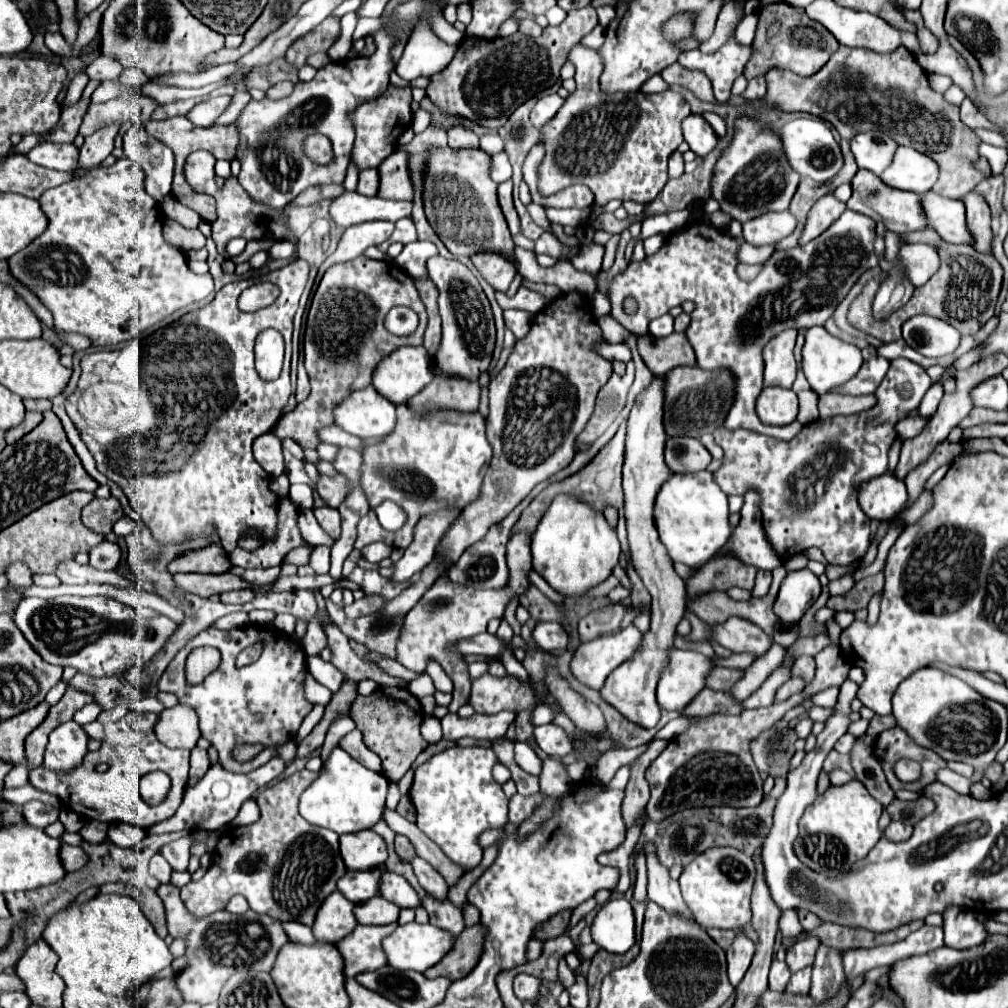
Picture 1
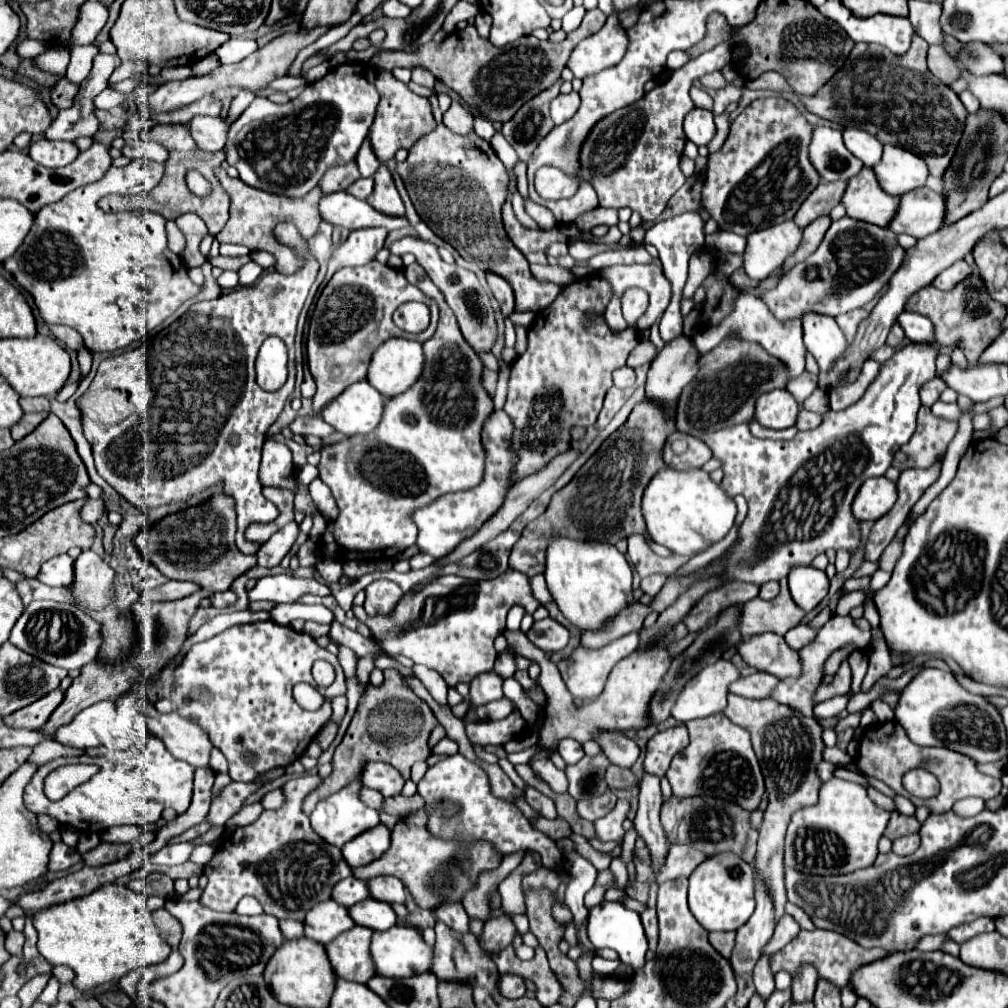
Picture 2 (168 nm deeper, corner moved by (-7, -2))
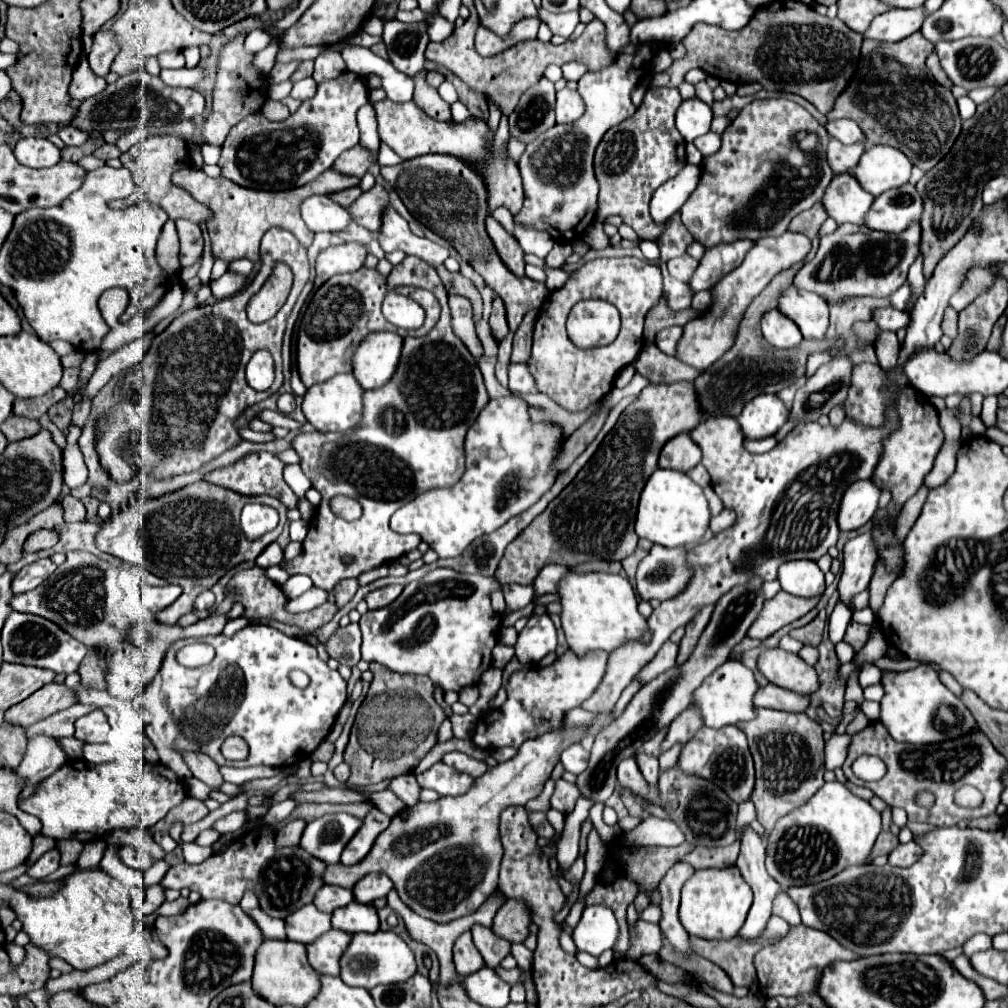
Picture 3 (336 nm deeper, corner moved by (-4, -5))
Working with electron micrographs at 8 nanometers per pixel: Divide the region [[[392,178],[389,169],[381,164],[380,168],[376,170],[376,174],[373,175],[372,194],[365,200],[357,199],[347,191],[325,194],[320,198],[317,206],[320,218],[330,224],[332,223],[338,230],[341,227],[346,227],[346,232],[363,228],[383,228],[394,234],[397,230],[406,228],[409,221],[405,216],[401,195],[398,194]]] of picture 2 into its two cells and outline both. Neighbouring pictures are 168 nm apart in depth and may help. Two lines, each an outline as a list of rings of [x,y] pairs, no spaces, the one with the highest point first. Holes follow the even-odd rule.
[[[383,164],[373,175],[374,188],[372,194],[365,199],[366,203],[376,209],[376,212],[384,213],[392,217],[404,217],[405,208],[399,195],[389,169]]]
[[[347,191],[325,194],[318,202],[320,218],[332,223],[338,230],[346,227],[346,232],[363,228],[383,228],[392,234],[409,225],[404,217],[392,217],[376,212],[365,200],[357,199]]]

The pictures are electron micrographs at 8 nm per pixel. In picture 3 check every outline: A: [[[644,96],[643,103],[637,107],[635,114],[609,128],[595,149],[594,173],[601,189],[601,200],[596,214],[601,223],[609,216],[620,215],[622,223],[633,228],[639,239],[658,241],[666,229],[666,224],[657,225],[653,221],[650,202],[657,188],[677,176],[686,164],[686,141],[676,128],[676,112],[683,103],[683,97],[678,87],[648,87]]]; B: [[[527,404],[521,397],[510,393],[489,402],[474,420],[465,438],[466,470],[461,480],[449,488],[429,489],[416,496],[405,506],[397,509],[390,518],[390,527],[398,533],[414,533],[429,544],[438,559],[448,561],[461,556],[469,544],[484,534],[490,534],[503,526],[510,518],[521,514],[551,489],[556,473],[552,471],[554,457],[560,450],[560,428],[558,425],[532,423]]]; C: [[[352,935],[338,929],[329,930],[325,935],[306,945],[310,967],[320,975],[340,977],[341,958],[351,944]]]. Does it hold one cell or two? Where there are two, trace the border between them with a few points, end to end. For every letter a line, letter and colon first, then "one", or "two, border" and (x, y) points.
A: one
B: one
C: one

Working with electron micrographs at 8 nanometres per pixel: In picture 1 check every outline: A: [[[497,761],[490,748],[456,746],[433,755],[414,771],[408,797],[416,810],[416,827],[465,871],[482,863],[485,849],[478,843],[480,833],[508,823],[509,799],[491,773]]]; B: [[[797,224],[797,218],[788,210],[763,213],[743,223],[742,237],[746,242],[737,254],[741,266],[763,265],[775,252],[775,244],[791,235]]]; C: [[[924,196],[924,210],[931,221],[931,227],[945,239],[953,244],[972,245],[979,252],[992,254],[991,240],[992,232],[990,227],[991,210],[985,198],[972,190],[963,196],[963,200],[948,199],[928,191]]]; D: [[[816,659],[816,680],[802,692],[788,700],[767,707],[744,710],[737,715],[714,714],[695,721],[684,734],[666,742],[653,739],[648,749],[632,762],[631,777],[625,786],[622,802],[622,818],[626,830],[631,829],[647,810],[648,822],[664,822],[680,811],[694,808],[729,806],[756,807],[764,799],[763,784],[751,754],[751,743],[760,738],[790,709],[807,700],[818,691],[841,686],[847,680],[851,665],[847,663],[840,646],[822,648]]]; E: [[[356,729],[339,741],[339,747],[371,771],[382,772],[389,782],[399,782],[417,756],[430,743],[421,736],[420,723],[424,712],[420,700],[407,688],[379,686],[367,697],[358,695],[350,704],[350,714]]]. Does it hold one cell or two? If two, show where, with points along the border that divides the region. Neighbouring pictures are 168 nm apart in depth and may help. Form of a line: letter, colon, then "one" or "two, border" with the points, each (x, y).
A: one
B: two, border (745, 242), (752, 245), (774, 244)
C: two, border (962, 200), (965, 207), (968, 229), (975, 237), (975, 241), (971, 244)
D: two, border (668, 742), (644, 770), (644, 778), (649, 787), (645, 808)
E: two, border (357, 728), (362, 734), (364, 743), (380, 759), (382, 771)

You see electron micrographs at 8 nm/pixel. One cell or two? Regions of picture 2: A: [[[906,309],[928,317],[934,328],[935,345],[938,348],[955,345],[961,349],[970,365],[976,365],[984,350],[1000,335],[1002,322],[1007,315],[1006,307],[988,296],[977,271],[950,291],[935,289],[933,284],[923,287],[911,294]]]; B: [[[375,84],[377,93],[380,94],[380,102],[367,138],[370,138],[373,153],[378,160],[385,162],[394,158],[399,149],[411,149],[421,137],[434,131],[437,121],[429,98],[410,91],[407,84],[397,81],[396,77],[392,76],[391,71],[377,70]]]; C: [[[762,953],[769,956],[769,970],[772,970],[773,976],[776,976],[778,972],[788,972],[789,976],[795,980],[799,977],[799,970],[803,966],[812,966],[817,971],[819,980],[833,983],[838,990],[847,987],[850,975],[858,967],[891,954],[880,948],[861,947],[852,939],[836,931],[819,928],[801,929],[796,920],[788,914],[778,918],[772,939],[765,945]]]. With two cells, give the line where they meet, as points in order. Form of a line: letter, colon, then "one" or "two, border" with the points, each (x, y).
A: one
B: one
C: two, border (801, 929), (782, 948), (769, 956)

